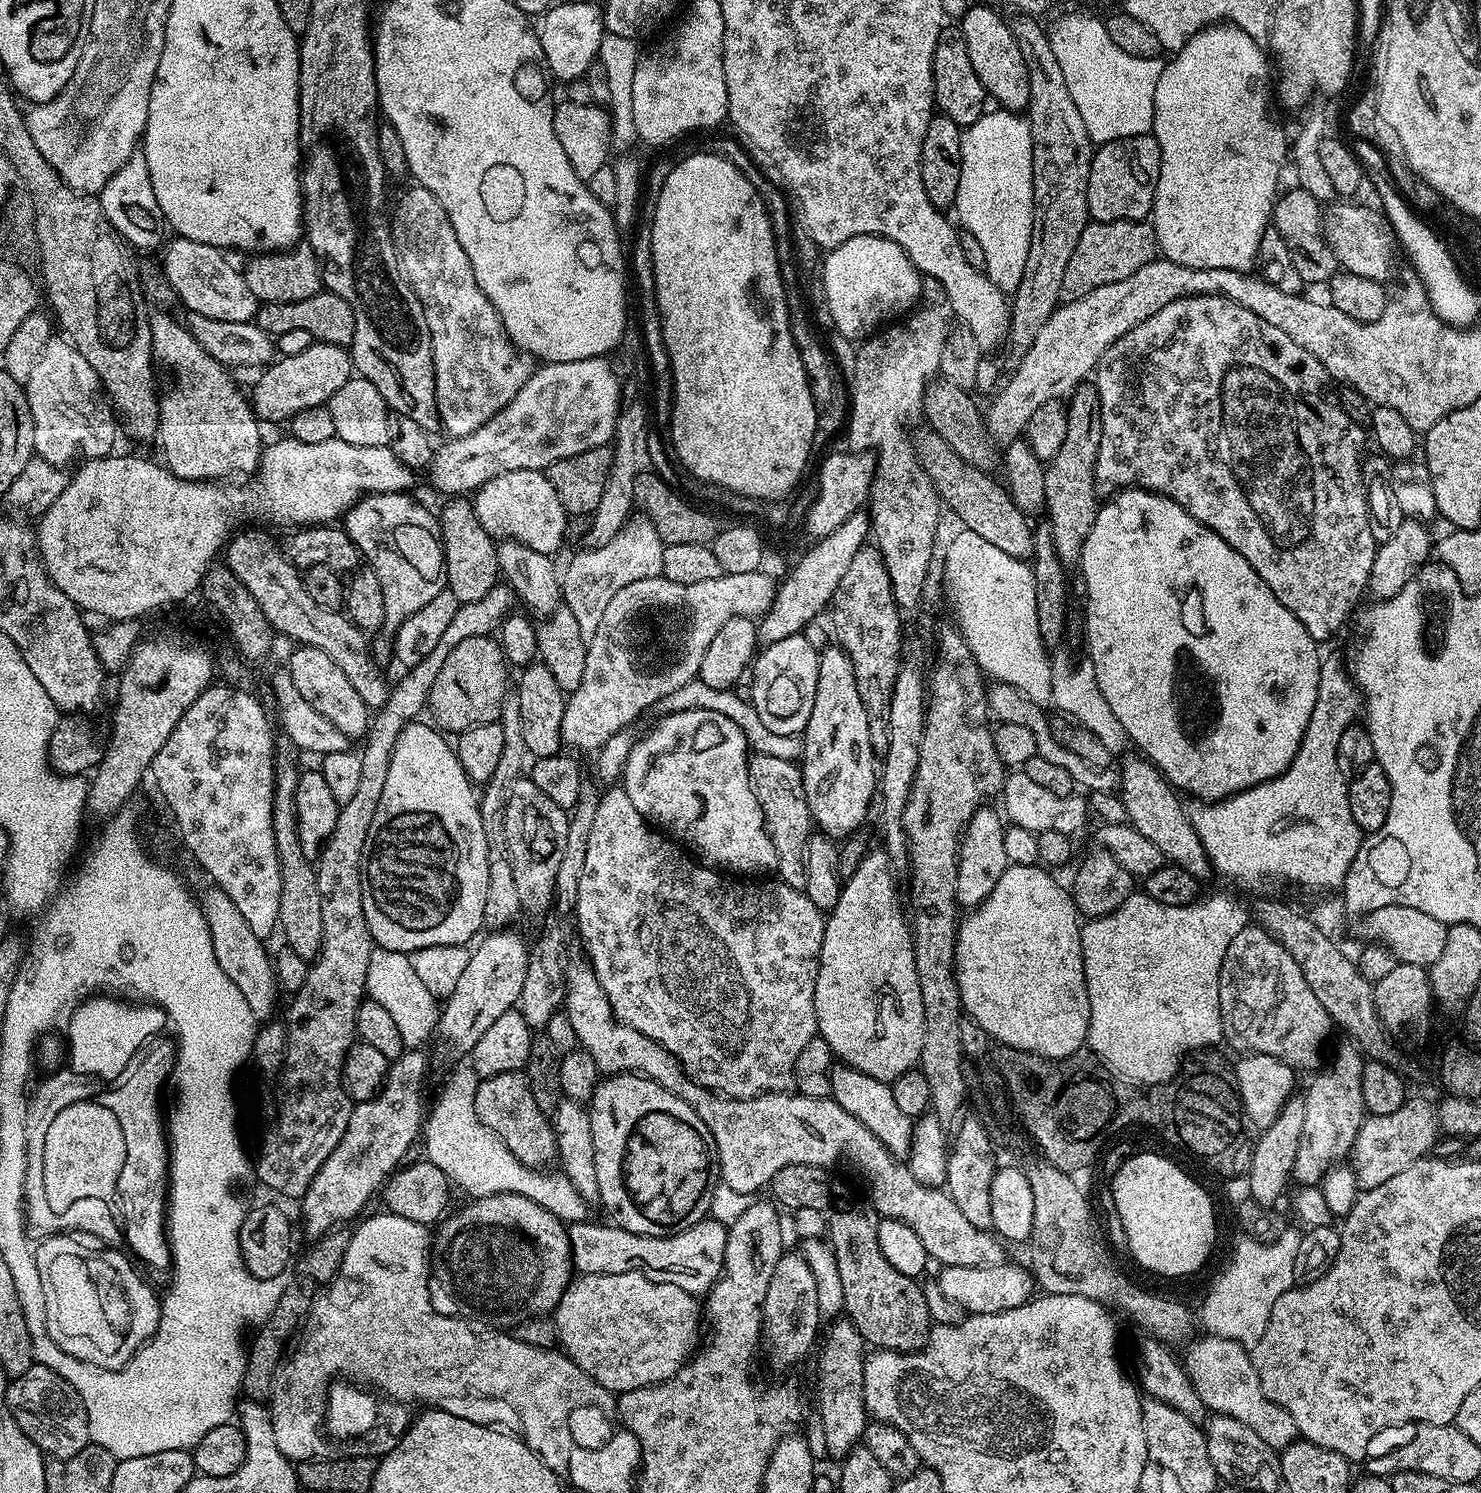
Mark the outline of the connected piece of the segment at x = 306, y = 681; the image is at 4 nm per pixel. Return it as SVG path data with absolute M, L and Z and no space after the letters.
M296 646L293 649L286 670L292 675L294 686L298 686L298 694L302 694L302 698L306 698L306 702L310 702L310 706L314 706L318 714L322 714L322 718L338 726L338 730L342 730L342 734L346 734L349 741L356 742L356 739L359 741L367 737L370 709L366 706L366 702L362 702L358 690L350 686L350 678L346 678L342 670L338 670L334 658L330 658L330 654L322 654L322 650L317 648Z

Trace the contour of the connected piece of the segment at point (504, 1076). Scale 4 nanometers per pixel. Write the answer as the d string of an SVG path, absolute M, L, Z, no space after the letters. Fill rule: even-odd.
M523 1071L493 1072L474 1088L473 1106L481 1124L485 1124L507 1144L525 1169L540 1168L557 1159L556 1136L549 1117L536 1105L530 1080Z

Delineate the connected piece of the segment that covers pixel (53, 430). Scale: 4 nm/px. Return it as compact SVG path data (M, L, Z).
M49 339L44 344L33 362L33 372L26 383L28 394L28 405L32 415L31 424L34 426L35 453L39 459L47 461L48 464L65 466L71 460L82 456L87 460L101 460L103 456L109 455L116 444L116 432L118 436L118 420L114 415L114 409L100 383L98 374L86 358L77 350L75 344L67 339Z

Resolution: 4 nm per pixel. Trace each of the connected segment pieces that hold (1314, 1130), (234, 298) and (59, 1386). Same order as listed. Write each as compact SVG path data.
M1345 1042L1332 1056L1332 1061L1325 1063L1315 1073L1316 1076L1308 1084L1308 1092L1305 1099L1304 1126L1298 1140L1295 1152L1295 1160L1291 1170L1291 1177L1297 1180L1297 1185L1318 1186L1330 1168L1330 1163L1347 1155L1347 1148L1354 1145L1355 1138L1365 1119L1366 1109L1362 1098L1361 1072L1366 1063L1360 1049L1352 1042Z
M176 236L163 249L164 274L172 283L176 296L187 307L187 311L197 312L212 319L222 319L226 322L246 323L255 317L258 311L258 301L250 292L250 287L244 281L244 273L227 260L225 253L219 248L194 242L185 236Z
M32 1363L20 1376L7 1381L4 1400L8 1403L7 1415L33 1440L40 1451L57 1460L65 1460L90 1443L88 1415L80 1395L54 1370Z

